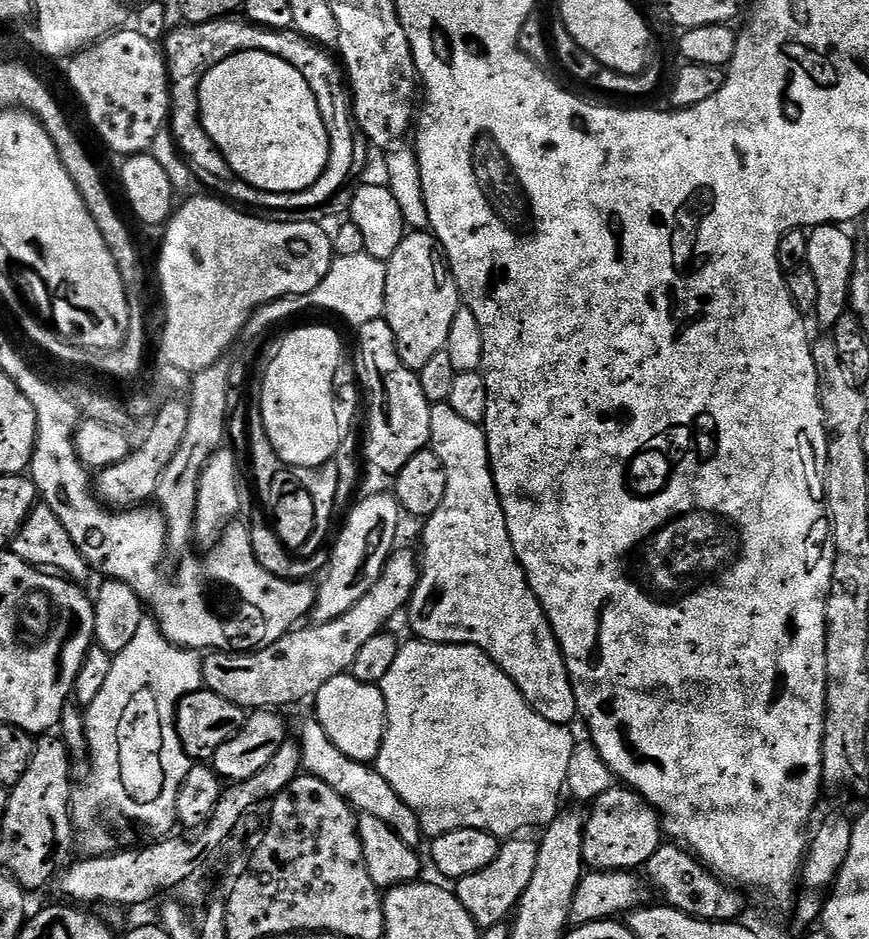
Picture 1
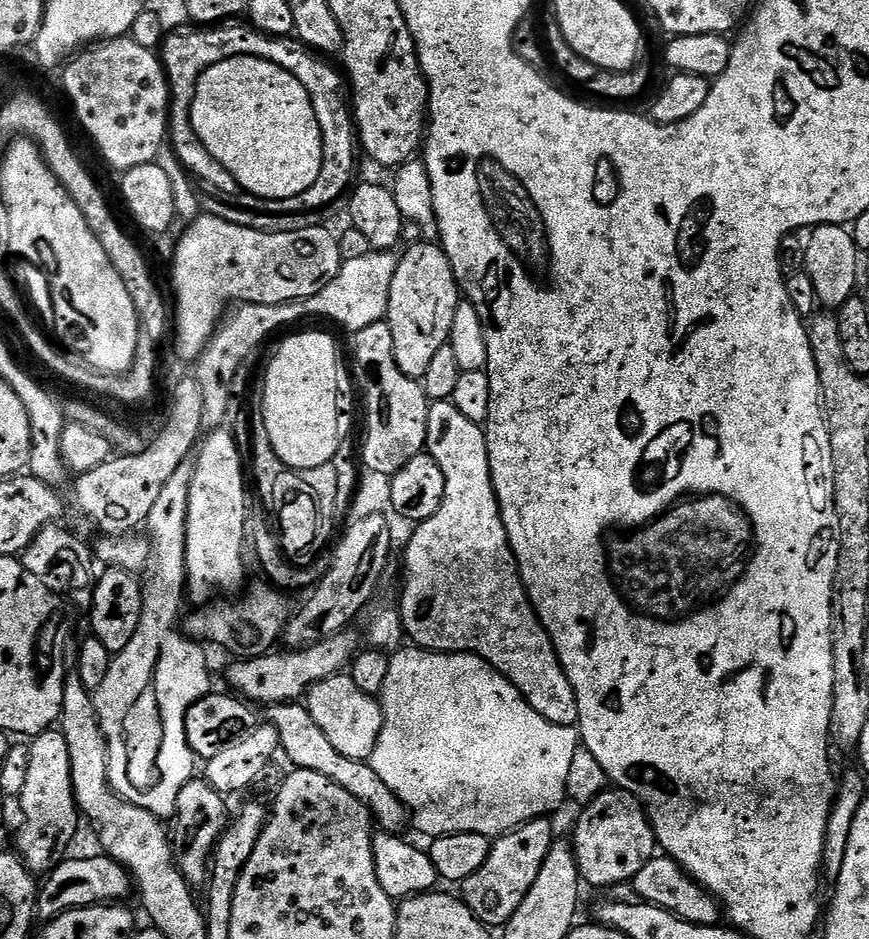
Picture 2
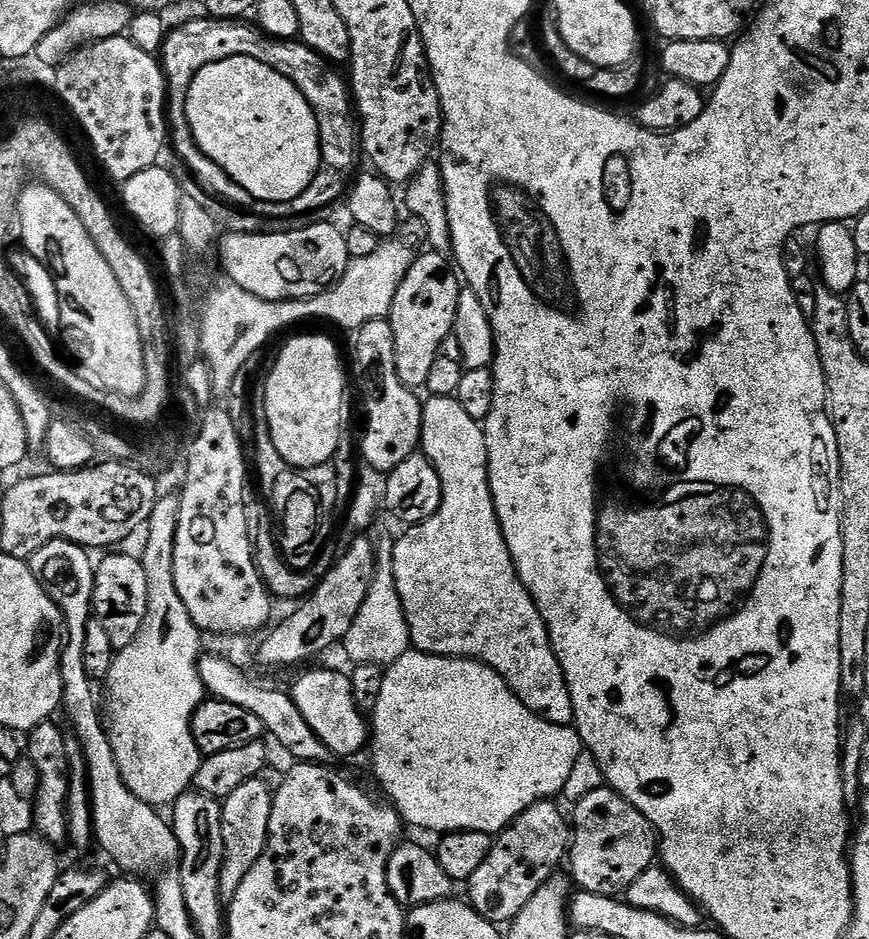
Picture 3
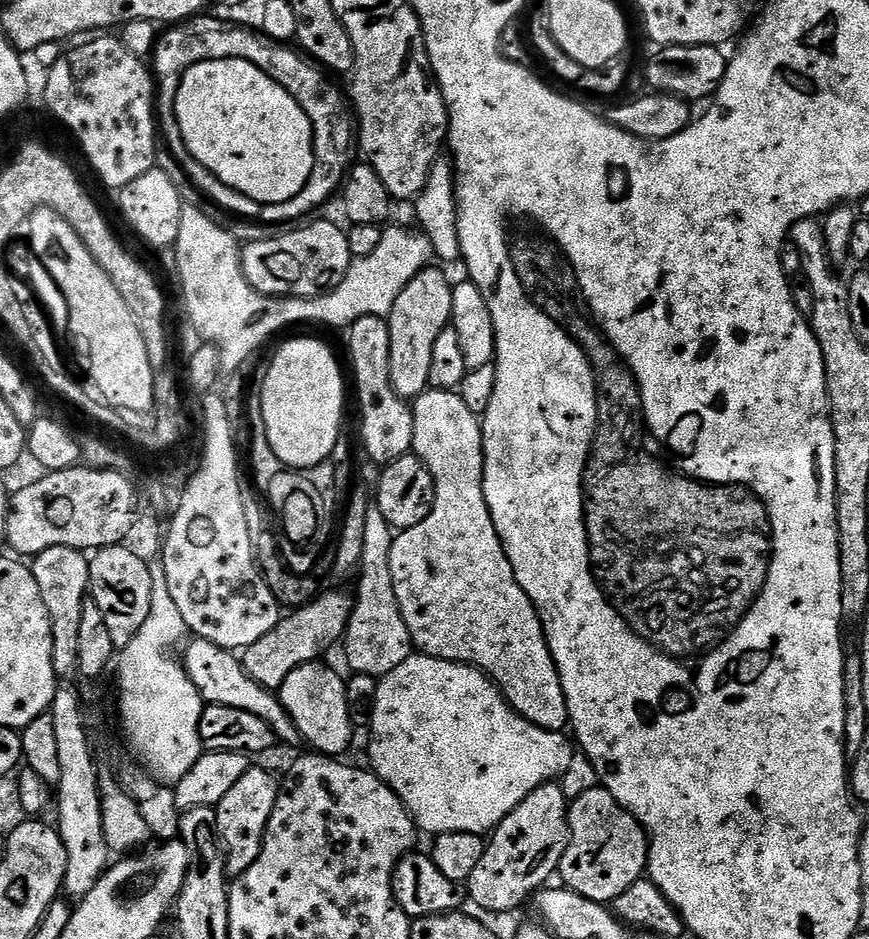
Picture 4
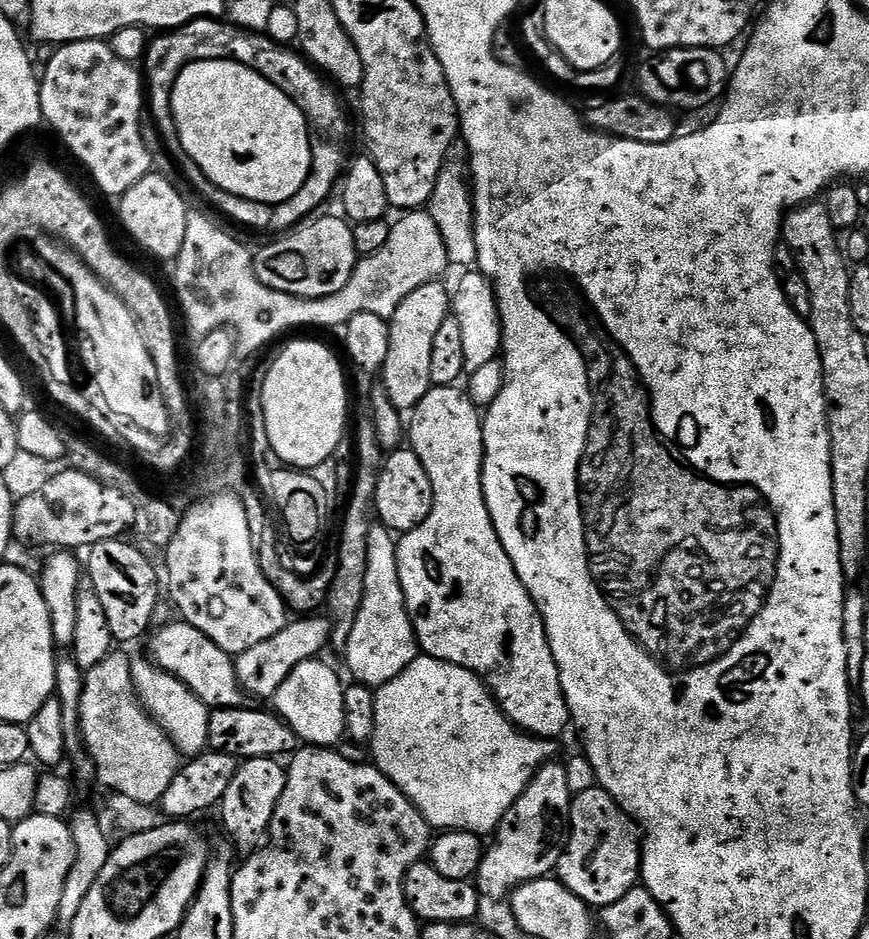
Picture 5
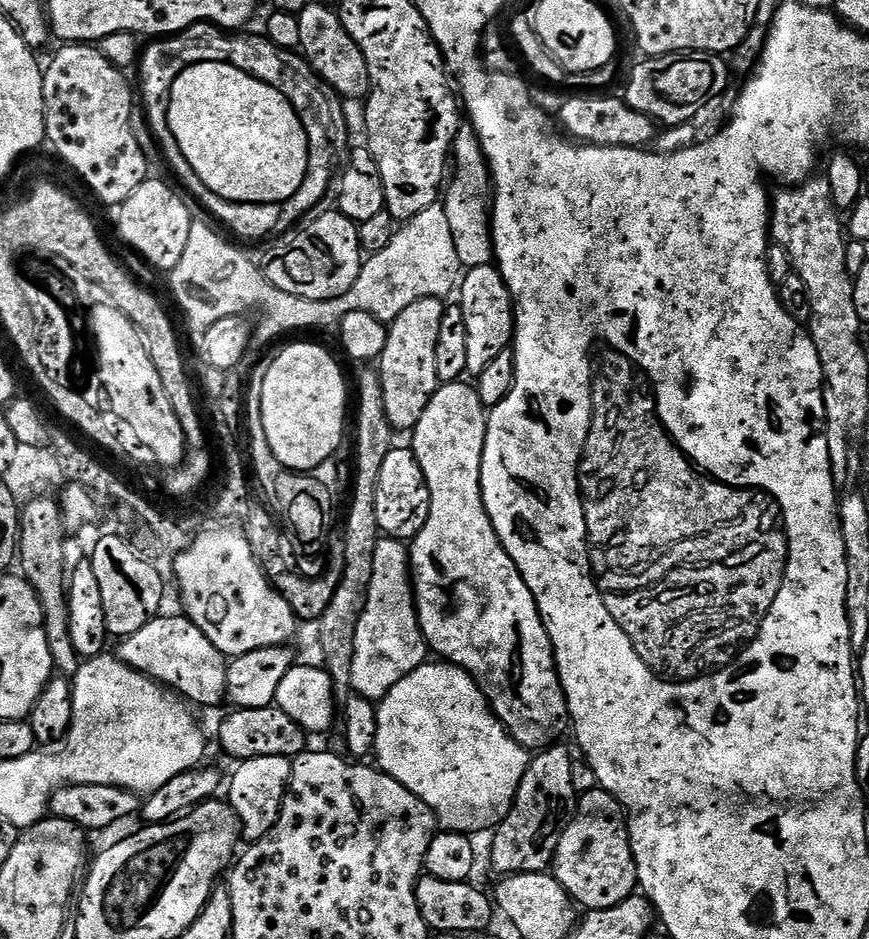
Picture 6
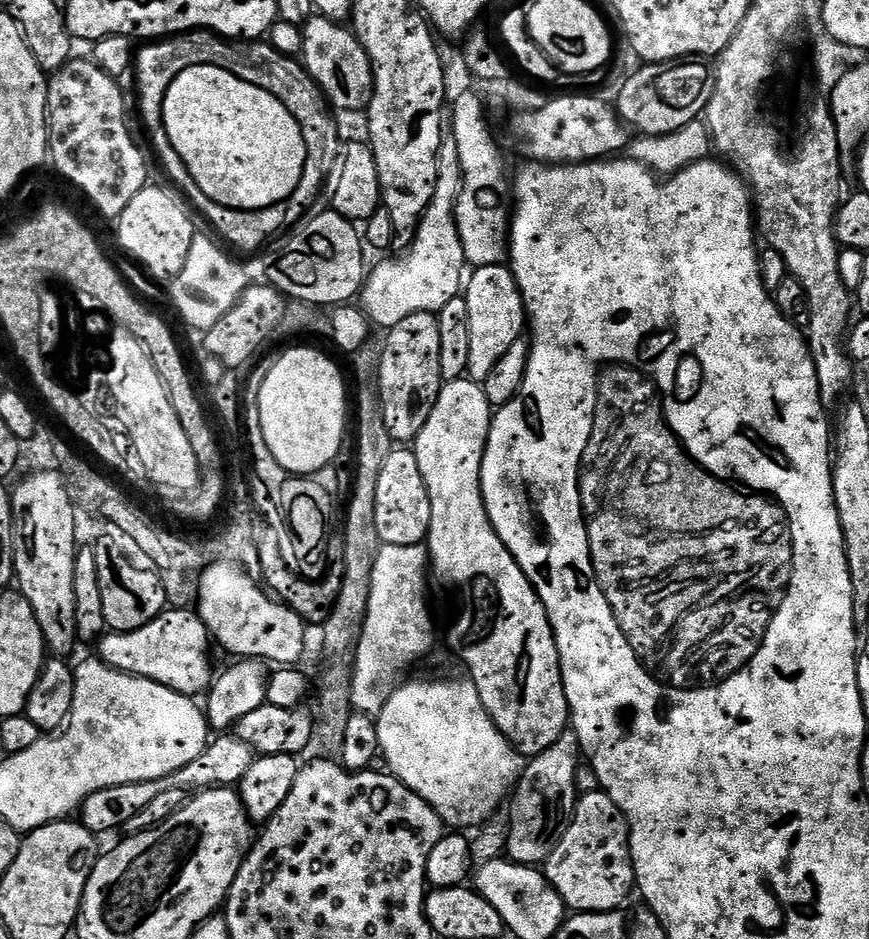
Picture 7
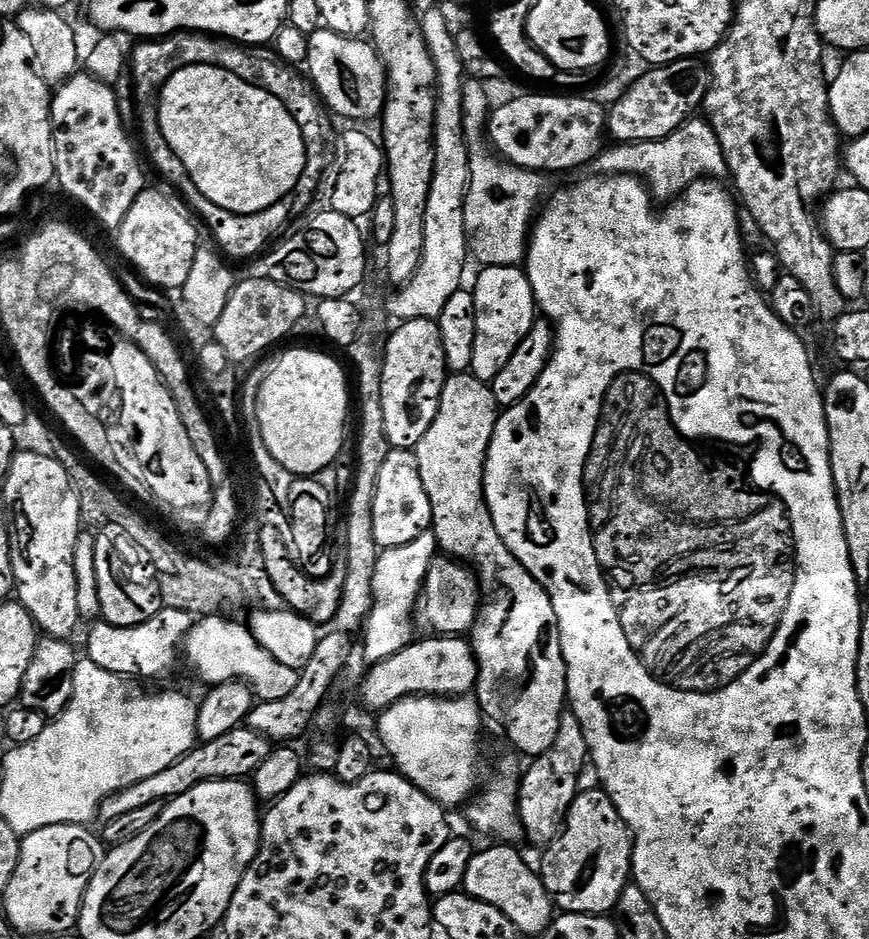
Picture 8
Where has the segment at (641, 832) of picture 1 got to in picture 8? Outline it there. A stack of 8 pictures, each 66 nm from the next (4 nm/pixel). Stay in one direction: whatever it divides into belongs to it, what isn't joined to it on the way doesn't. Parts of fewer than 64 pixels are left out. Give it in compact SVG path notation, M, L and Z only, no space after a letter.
M595 788L589 792L577 792L574 802L570 806L568 816L564 820L564 831L556 837L556 841L550 845L547 845L543 849L544 861L541 862L540 868L538 864L538 875L544 882L544 889L547 890L548 895L552 898L552 903L560 912L577 912L578 914L590 914L591 916L603 916L611 913L615 909L618 898L622 894L622 890L627 888L630 883L630 877L632 875L632 841L630 839L630 833L628 827L622 822L622 818L618 814L618 810L614 806L612 799L608 797L608 793Z

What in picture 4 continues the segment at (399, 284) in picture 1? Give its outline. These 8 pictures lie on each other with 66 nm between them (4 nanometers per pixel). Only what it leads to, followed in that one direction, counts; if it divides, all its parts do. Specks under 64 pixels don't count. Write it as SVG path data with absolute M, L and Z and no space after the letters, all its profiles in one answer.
M429 266L422 269L413 280L398 294L398 302L394 302L392 312L387 316L388 329L390 330L390 382L394 390L405 400L411 402L423 392L429 391L430 361L434 351L434 341L444 328L452 323L452 290L453 281L448 281L448 276L443 272L443 267Z

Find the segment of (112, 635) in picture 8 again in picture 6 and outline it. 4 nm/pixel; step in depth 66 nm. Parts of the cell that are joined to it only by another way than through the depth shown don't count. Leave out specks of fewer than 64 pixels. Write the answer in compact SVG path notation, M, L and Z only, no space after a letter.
M157 614L153 620L146 622L146 626L142 626L142 630L123 637L119 641L120 649L118 649L118 655L120 660L130 665L135 672L141 672L144 676L149 676L157 684L171 690L177 697L187 701L189 705L201 704L204 708L212 708L215 704L220 703L223 705L228 695L226 674L228 673L229 661L223 653L215 648L214 643L210 642L206 634L192 620L189 620L186 615L164 615Z

